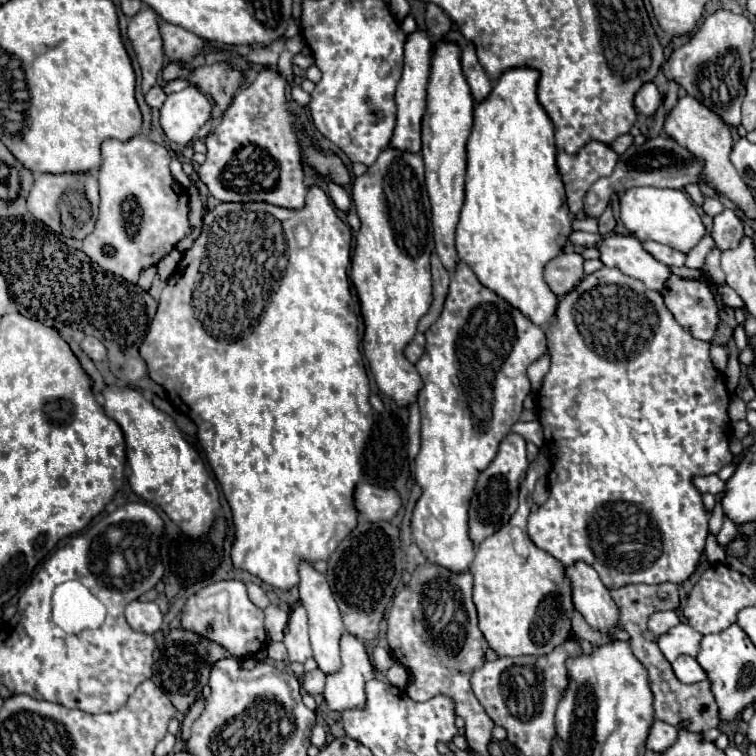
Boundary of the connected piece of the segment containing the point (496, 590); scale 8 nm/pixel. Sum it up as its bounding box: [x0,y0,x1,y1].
[471,455,575,657]

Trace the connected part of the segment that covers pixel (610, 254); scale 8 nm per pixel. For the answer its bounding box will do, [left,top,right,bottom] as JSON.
[601,235,671,293]

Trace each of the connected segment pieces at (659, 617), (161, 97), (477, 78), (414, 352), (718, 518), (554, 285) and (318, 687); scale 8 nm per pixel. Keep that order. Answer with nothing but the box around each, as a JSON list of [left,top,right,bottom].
[[647,611,679,637],[145,85,165,109],[461,45,491,103],[405,333,425,363],[708,492,724,535],[545,253,585,297],[303,669,325,695]]

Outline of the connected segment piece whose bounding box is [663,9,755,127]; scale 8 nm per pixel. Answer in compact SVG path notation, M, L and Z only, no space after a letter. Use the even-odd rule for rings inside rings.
M719 9L703 21L701 29L683 47L673 51L669 61L663 65L663 73L667 79L677 81L699 103L715 111L723 123L729 127L739 127L745 85L753 69L753 59L749 55L753 49L753 39L755 27L747 17ZM727 77L741 81L727 81Z

